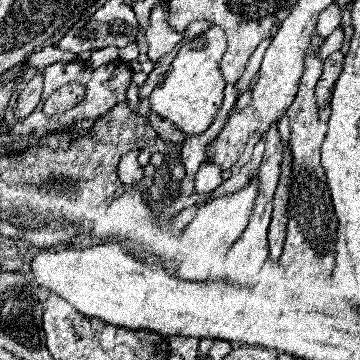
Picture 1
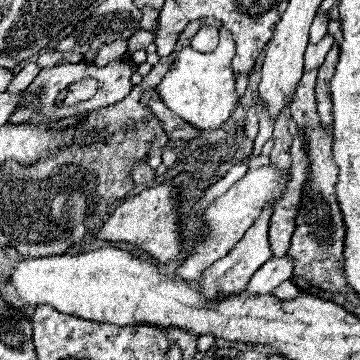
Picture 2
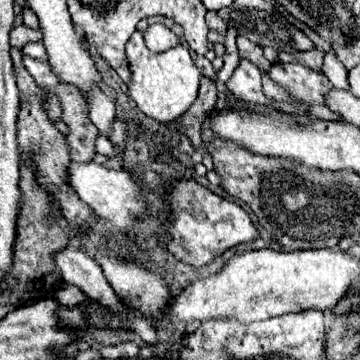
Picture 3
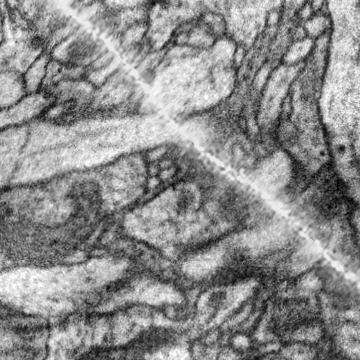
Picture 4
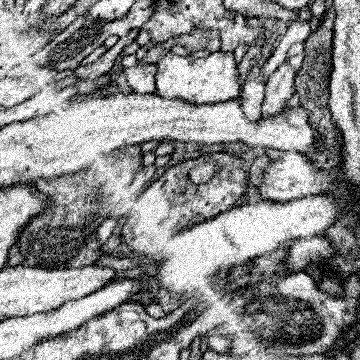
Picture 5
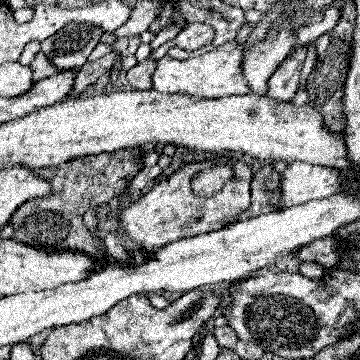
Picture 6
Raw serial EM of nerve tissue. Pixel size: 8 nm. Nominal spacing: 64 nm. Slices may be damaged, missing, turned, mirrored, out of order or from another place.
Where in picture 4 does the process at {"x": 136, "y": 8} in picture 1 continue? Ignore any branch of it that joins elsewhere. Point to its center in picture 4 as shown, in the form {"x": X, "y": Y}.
{"x": 132, "y": 37}

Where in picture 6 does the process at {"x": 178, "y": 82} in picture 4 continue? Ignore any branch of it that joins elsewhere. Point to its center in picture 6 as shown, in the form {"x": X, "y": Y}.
{"x": 214, "y": 74}

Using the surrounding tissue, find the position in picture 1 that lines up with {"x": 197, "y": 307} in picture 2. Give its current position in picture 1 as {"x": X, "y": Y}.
{"x": 206, "y": 307}

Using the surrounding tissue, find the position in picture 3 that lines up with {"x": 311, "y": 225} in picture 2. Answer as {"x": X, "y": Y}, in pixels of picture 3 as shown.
{"x": 53, "y": 222}

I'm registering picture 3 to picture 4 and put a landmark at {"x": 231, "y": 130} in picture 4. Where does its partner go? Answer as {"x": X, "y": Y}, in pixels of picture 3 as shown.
{"x": 127, "y": 137}

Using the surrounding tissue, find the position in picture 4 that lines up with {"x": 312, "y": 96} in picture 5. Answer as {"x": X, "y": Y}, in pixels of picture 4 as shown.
{"x": 305, "y": 95}

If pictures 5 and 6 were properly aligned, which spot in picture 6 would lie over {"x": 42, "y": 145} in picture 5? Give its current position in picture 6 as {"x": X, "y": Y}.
{"x": 35, "y": 143}

